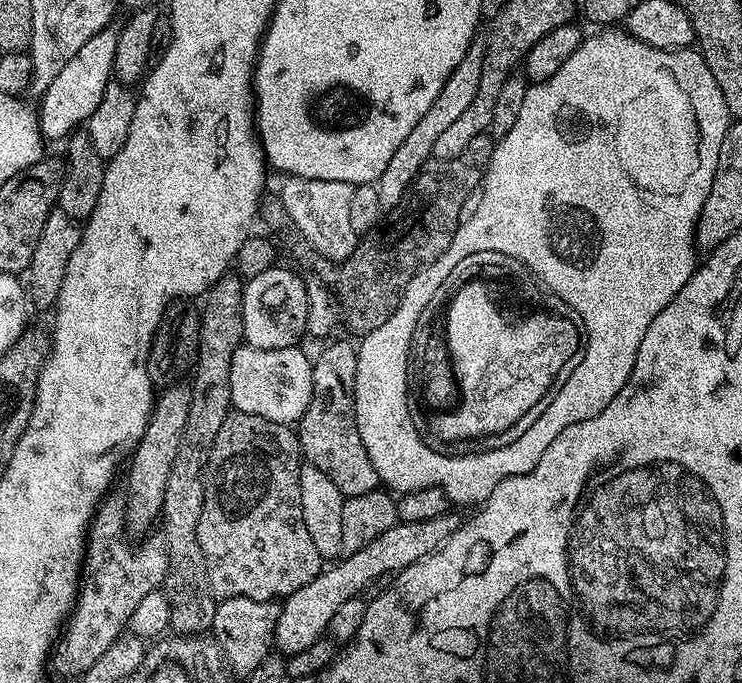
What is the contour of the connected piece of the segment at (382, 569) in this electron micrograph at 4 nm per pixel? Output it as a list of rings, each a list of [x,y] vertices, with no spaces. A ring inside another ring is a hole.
[[[452,510],[443,512],[438,518],[430,518],[426,522],[397,522],[390,530],[386,530],[382,534],[375,536],[370,542],[366,542],[366,546],[362,546],[362,550],[347,553],[343,558],[329,563],[332,565],[329,568],[327,565],[313,580],[306,582],[306,586],[294,590],[294,594],[283,597],[276,629],[272,635],[275,647],[281,653],[291,654],[309,649],[310,646],[314,645],[314,642],[325,639],[330,618],[334,618],[334,614],[338,611],[338,606],[342,606],[342,602],[357,599],[361,595],[360,591],[371,580],[380,580],[384,575],[387,577],[389,574],[401,572],[406,566],[414,566],[414,562],[426,558],[434,550],[441,548],[446,542],[446,538],[450,538],[450,534],[457,532],[461,526],[461,517],[456,517],[454,512]]]

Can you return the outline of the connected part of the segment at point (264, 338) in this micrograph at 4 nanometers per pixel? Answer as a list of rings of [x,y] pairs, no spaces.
[[[273,266],[262,270],[262,274],[258,274],[252,280],[247,281],[244,286],[244,301],[242,302],[244,338],[250,346],[261,348],[262,350],[278,350],[279,348],[290,348],[299,345],[301,343],[300,335],[305,335],[308,327],[307,283],[291,267],[288,267],[289,269],[280,267]]]

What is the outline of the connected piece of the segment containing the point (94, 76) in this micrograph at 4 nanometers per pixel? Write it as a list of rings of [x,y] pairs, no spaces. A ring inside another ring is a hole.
[[[105,30],[94,34],[74,53],[74,58],[62,66],[61,72],[54,77],[54,82],[44,91],[38,100],[40,134],[45,141],[63,141],[81,126],[87,125],[90,114],[102,102],[106,86],[113,83],[114,50],[116,49],[116,32]]]

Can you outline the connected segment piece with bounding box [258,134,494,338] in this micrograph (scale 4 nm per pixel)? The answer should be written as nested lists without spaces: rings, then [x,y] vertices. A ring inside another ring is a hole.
[[[485,134],[474,138],[474,142],[470,142],[470,146],[466,146],[466,150],[462,150],[462,154],[458,154],[458,158],[429,160],[416,175],[407,194],[397,202],[395,208],[391,209],[375,228],[363,233],[357,239],[354,254],[350,254],[350,258],[339,261],[339,264],[337,261],[328,260],[322,254],[318,254],[318,250],[314,250],[310,246],[310,242],[306,242],[306,238],[302,238],[298,226],[294,226],[294,218],[290,218],[290,214],[286,214],[279,195],[265,195],[260,201],[258,216],[262,224],[264,220],[265,226],[269,228],[267,231],[275,237],[279,247],[283,251],[285,248],[292,255],[293,262],[291,261],[291,263],[301,273],[309,272],[307,275],[311,279],[320,281],[335,296],[342,313],[343,323],[345,325],[348,323],[349,330],[357,332],[357,337],[363,338],[369,332],[378,330],[378,326],[383,326],[390,319],[390,314],[394,314],[394,310],[398,310],[406,286],[418,274],[416,268],[420,268],[420,264],[428,264],[428,260],[432,260],[432,256],[436,256],[436,252],[440,252],[440,248],[444,248],[444,244],[448,244],[448,236],[452,236],[453,230],[460,227],[459,215],[462,213],[462,202],[469,197],[470,190],[474,190],[475,187],[482,184],[484,173],[487,172],[488,163],[492,157],[493,147],[492,136]]]

